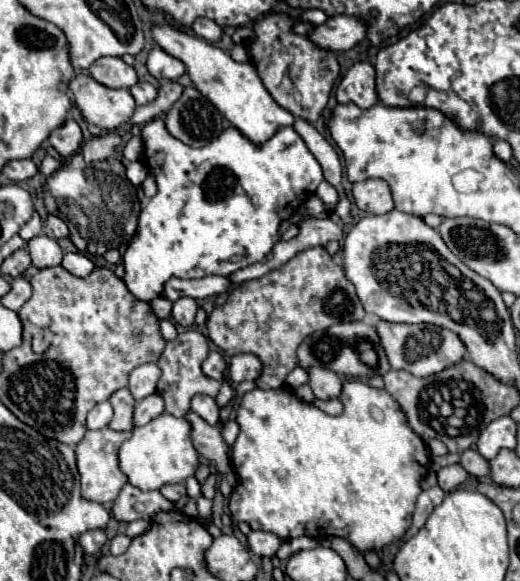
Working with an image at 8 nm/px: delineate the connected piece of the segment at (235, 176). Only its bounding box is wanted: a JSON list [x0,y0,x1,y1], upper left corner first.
[124,119,322,301]

